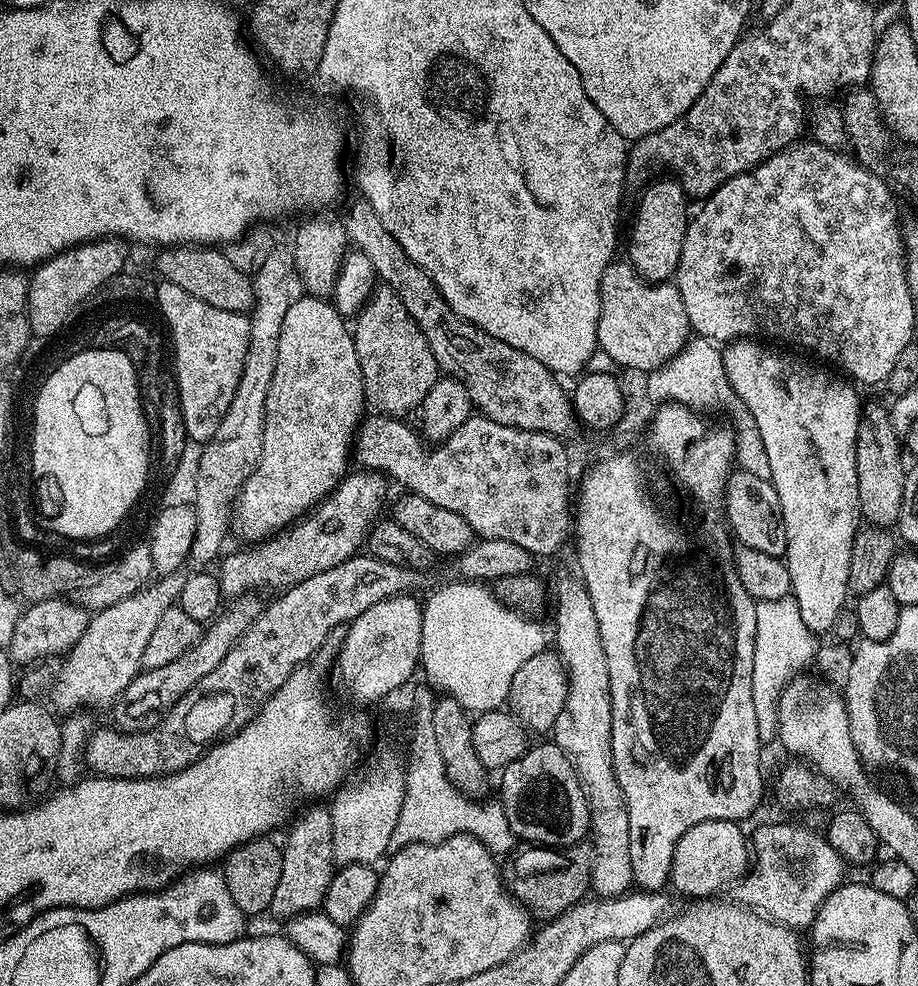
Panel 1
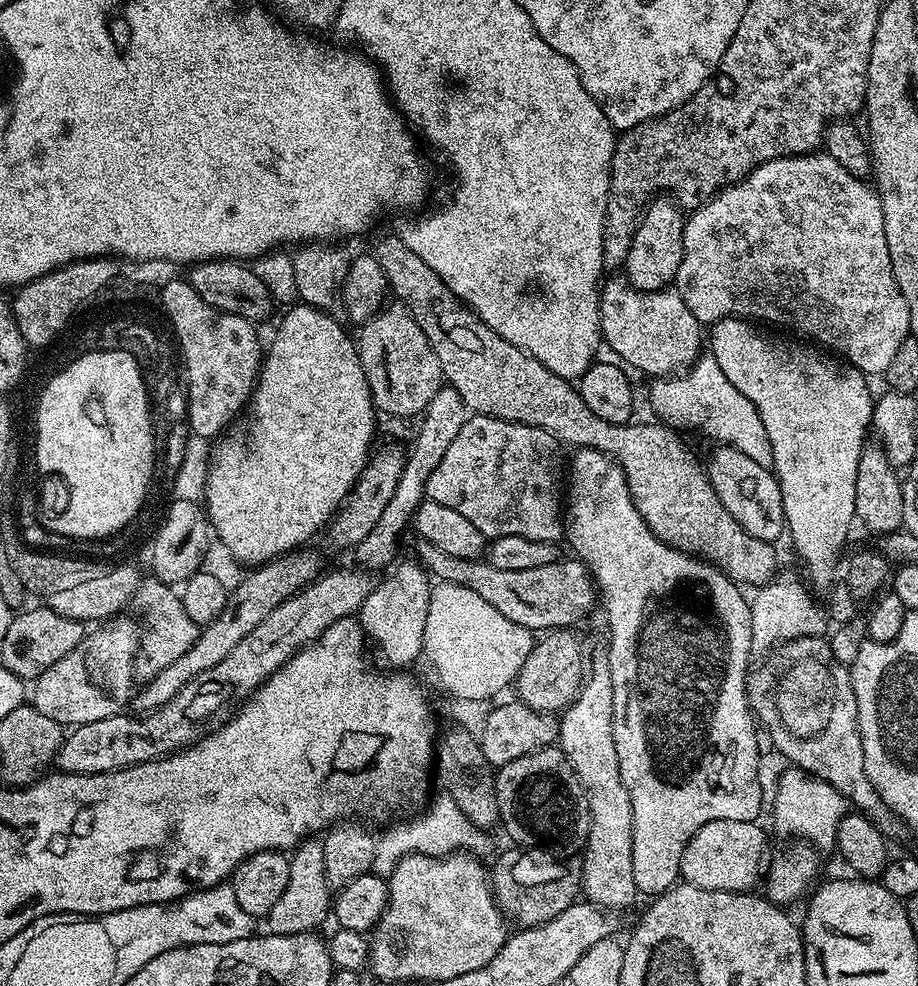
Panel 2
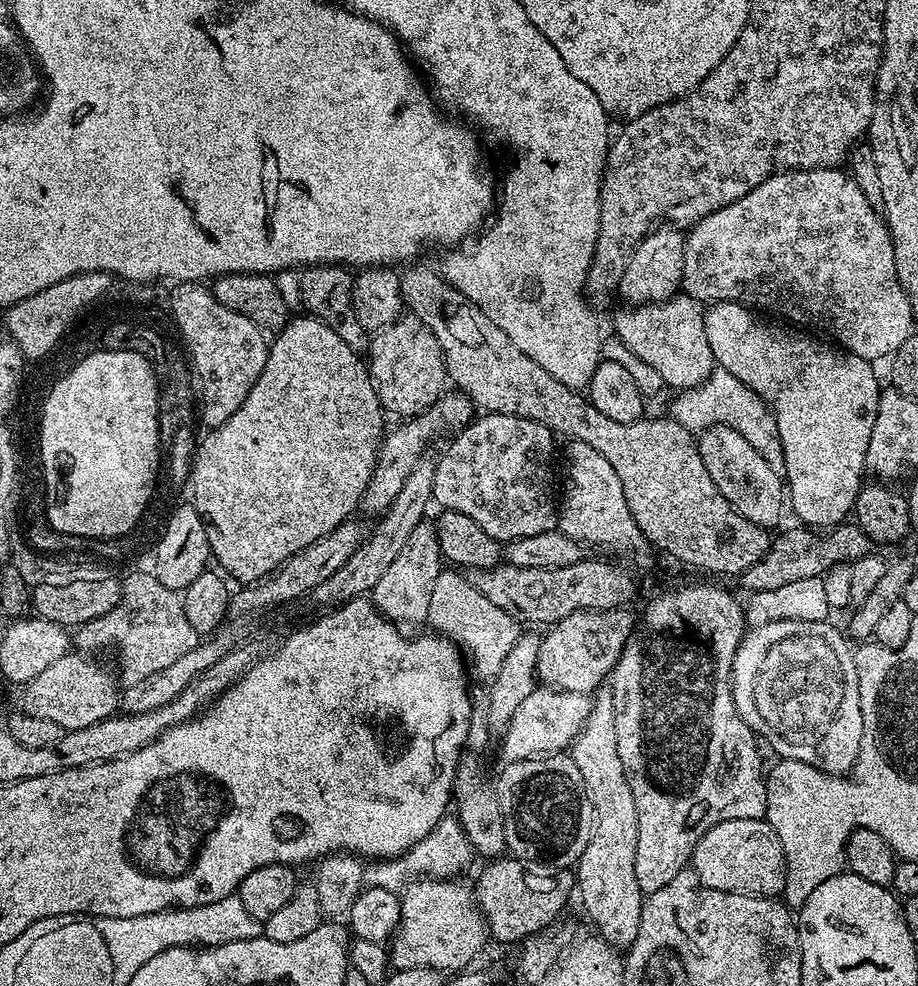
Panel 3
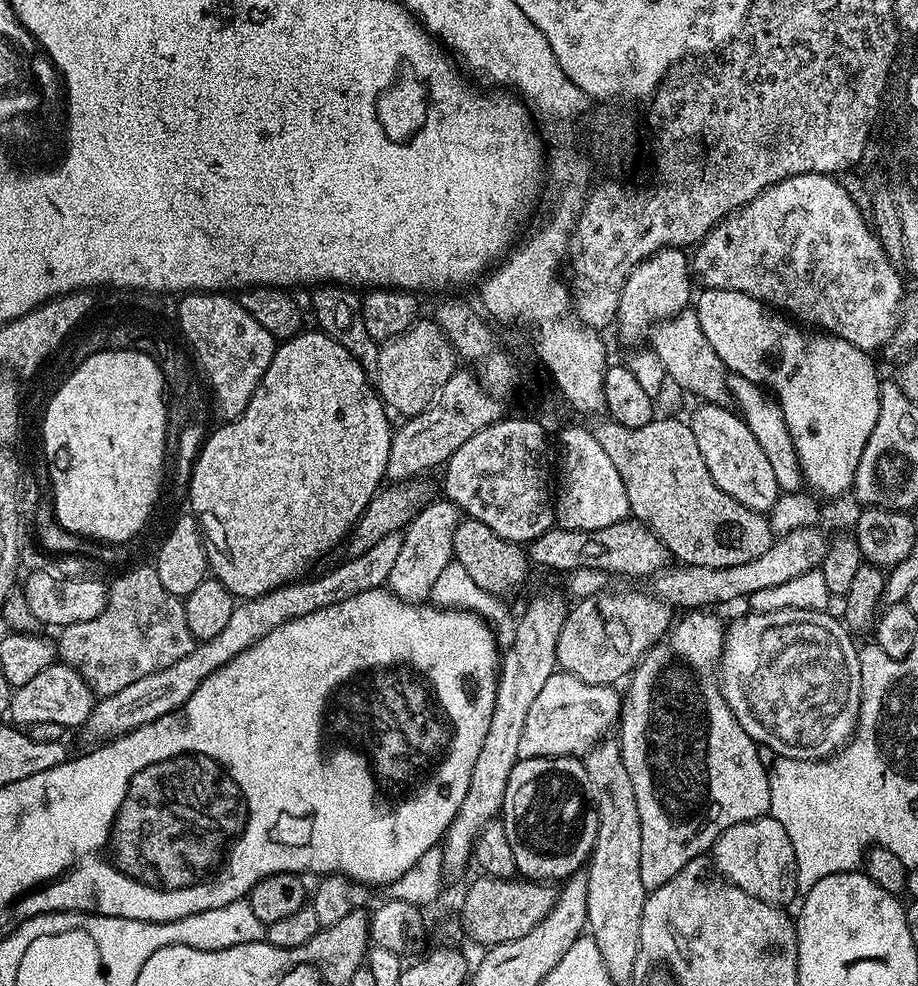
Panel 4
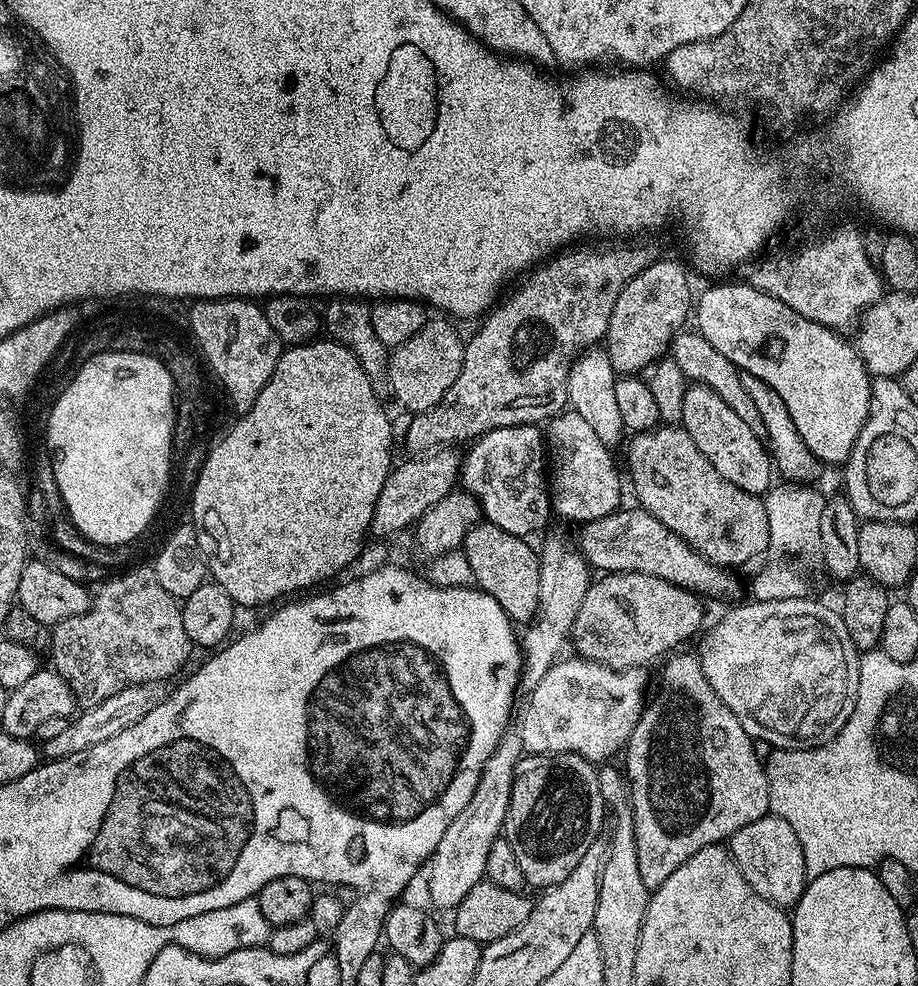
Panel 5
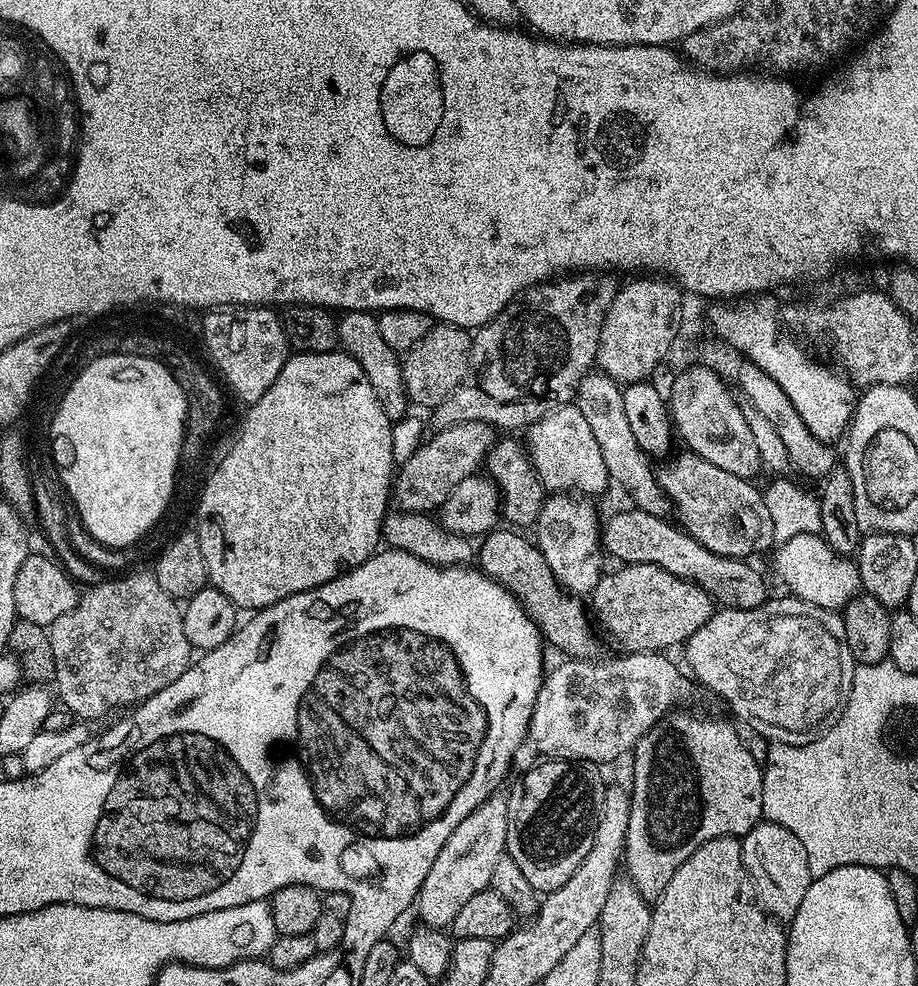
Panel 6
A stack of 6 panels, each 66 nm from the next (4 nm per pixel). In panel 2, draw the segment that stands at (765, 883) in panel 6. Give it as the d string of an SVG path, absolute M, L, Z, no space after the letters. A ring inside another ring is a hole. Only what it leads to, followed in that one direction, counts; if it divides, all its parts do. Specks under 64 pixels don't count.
M719 820L718 822L706 822L706 826L702 826L702 830L698 830L698 834L694 834L694 838L690 838L690 842L686 846L686 850L682 854L682 862L680 863L680 874L685 884L693 884L702 890L722 890L723 892L746 892L751 893L756 883L761 883L762 869L766 864L766 852L764 856L764 832L759 828L756 820Z

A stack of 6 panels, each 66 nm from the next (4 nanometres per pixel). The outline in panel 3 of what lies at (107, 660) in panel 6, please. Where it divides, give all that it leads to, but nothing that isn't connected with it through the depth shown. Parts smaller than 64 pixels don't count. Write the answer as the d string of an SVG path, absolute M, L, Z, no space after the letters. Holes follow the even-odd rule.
M151 571L132 572L128 577L123 577L120 589L120 601L110 614L102 614L102 618L94 618L90 622L79 625L74 632L74 644L81 653L92 654L95 648L101 648L104 652L116 652L116 660L120 663L118 676L125 685L142 682L142 678L150 678L150 674L158 674L166 670L166 666L171 666L178 662L178 658L183 658L194 650L202 639L201 633L190 626L186 619L186 610L181 593L170 590L158 582L158 578Z

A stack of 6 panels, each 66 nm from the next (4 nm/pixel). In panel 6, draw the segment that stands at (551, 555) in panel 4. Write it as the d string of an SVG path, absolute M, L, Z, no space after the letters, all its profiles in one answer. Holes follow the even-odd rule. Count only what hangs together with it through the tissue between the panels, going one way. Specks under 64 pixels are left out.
M639 510L632 512L616 512L609 520L605 519L602 524L602 548L609 557L620 560L621 565L625 564L653 564L670 574L674 574L683 580L689 580L691 584L696 584L706 594L710 594L713 601L720 608L733 608L734 610L754 610L762 606L765 600L769 599L770 592L764 585L764 576L755 568L755 563L744 558L734 556L719 556L708 548L703 548L699 540L695 540L691 534L685 532L683 527L677 526L671 519L646 514Z

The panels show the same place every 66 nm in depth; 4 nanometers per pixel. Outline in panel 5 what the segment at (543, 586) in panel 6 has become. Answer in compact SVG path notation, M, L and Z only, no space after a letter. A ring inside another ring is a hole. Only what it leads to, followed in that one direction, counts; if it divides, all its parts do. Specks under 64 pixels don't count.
M484 520L467 532L461 544L475 585L490 594L516 624L531 623L540 604L539 553L528 543L525 537L512 535Z

